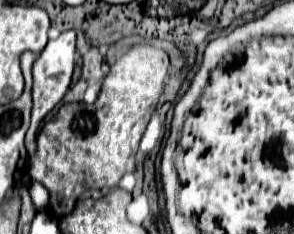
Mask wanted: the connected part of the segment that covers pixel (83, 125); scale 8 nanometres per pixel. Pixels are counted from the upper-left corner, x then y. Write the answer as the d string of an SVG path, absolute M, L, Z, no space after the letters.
M149 44L133 46L111 66L93 104L63 104L55 118L45 122L37 138L37 150L29 156L29 176L49 190L45 212L51 218L67 216L87 188L113 188L123 174L135 170L139 140L157 106L167 68L169 56L165 50Z

